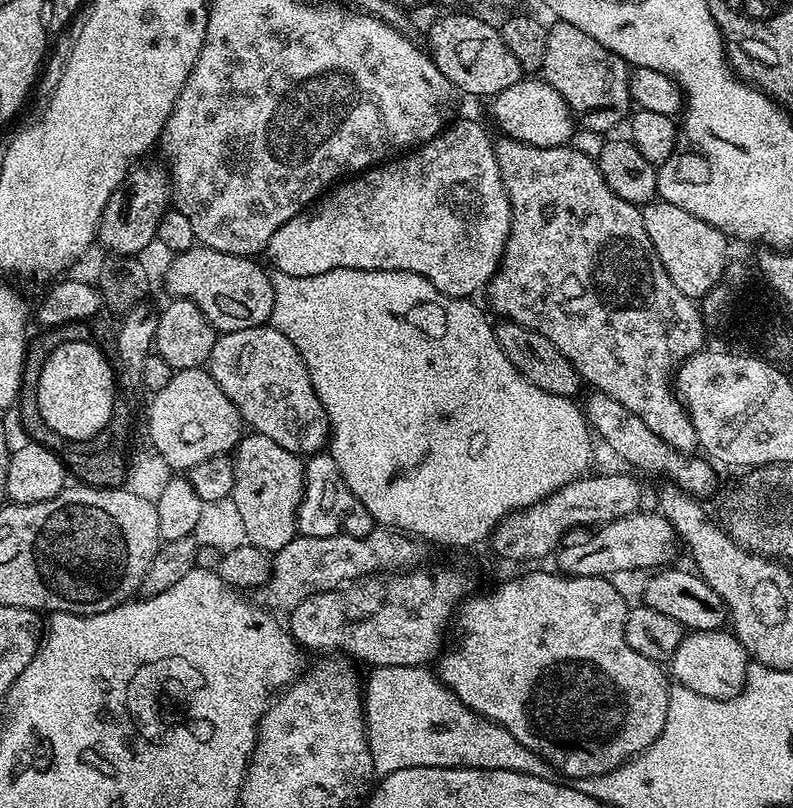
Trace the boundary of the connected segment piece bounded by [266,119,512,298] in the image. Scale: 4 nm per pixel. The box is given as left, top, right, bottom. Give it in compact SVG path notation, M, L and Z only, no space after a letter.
M460 120L449 123L432 140L428 140L419 148L413 148L399 158L389 159L387 162L368 168L343 182L337 183L327 194L320 197L318 203L305 208L290 222L285 222L274 230L274 238L270 238L266 249L266 256L272 259L272 268L282 274L290 274L294 278L310 278L314 274L326 274L339 268L353 268L354 270L398 270L399 272L413 272L426 278L436 289L447 296L461 298L475 297L475 292L487 289L488 282L495 272L500 269L500 260L504 257L504 247L510 234L512 211L506 190L502 186L502 178L498 170L498 158L493 137L488 137L488 132L476 120Z

